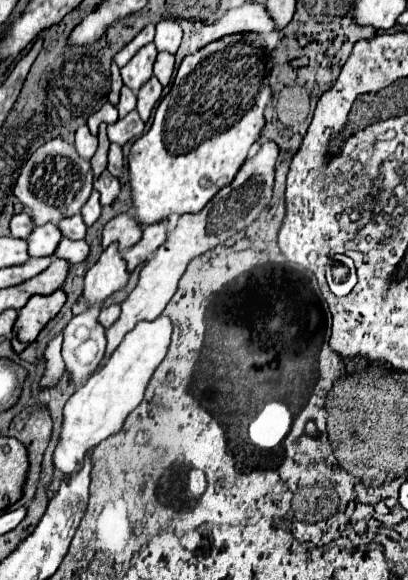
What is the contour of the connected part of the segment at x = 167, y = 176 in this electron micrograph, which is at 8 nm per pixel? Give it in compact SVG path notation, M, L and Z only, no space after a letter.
M256 32L230 34L214 40L194 54L188 54L174 78L172 90L162 98L156 108L152 126L142 134L128 154L128 170L132 182L132 200L136 220L146 226L168 218L170 214L200 212L212 196L228 186L244 164L250 146L260 138L266 124L264 110L272 100L268 54L264 54L264 40Z

